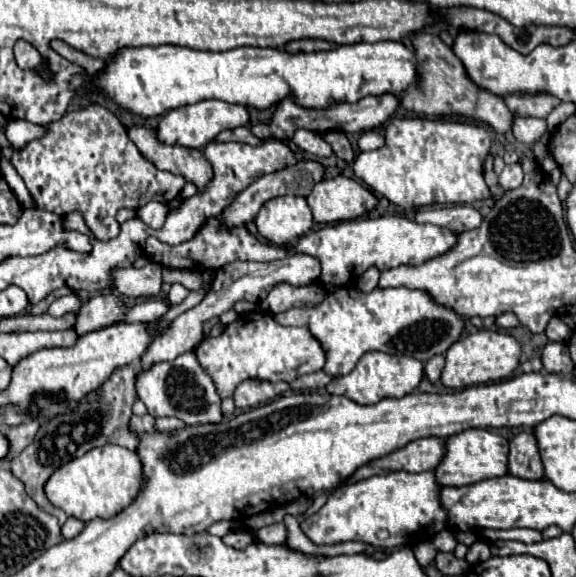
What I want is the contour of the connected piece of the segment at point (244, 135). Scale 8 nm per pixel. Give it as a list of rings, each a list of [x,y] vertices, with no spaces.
[[[240,126],[240,128],[232,128],[232,130],[220,132],[220,134],[214,138],[214,142],[242,142],[242,144],[252,144],[252,146],[256,146],[256,144],[260,144],[262,140],[258,140],[258,138],[250,132],[248,126]]]

